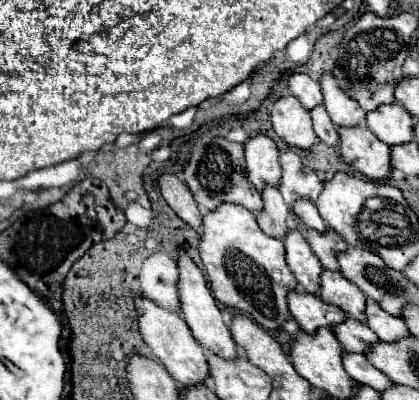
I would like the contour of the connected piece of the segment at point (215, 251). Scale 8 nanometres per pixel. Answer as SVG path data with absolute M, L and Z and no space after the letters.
M222 203L216 211L204 215L204 237L200 239L200 257L210 277L214 297L248 317L260 327L276 331L288 319L288 291L298 287L284 259L284 243L274 239L256 223L254 213L242 205Z

